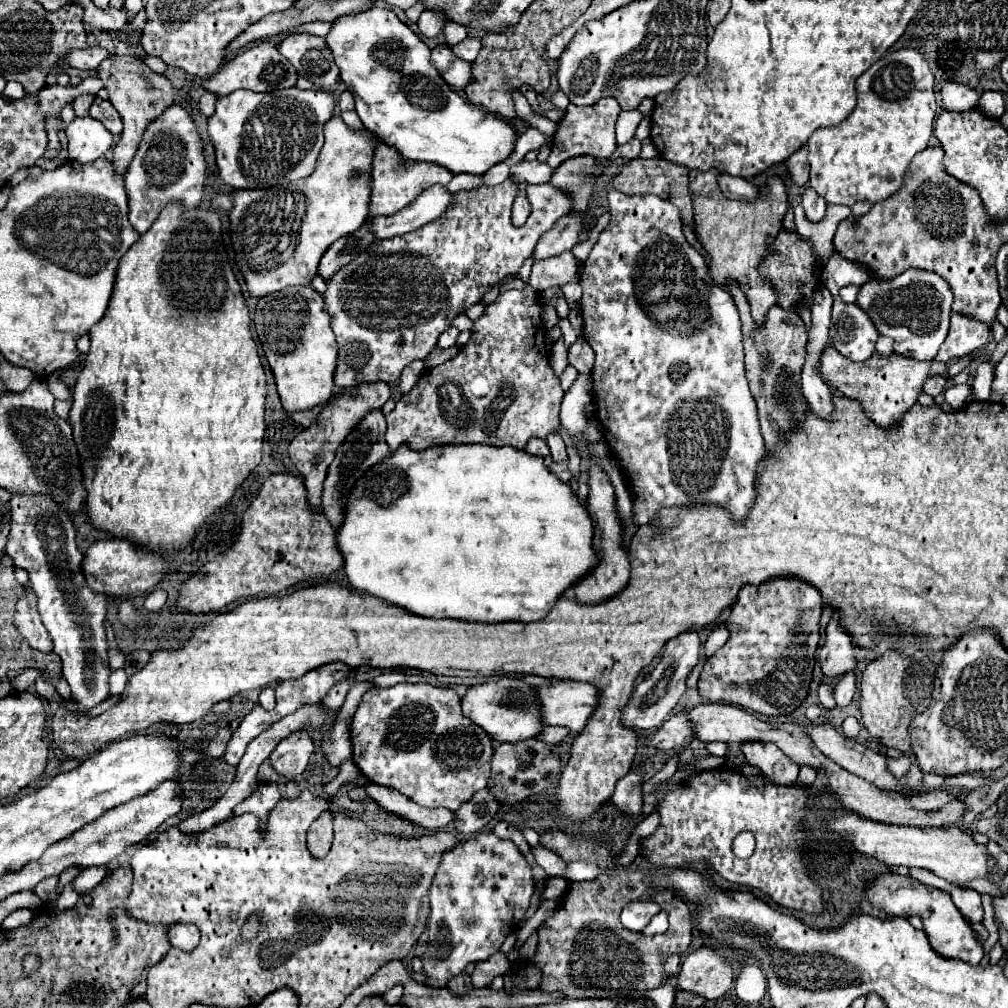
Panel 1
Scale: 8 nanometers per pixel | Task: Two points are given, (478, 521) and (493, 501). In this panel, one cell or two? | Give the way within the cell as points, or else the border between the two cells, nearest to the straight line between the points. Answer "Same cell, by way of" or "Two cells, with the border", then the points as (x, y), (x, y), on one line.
Same cell, by way of (478, 518), (489, 509)

